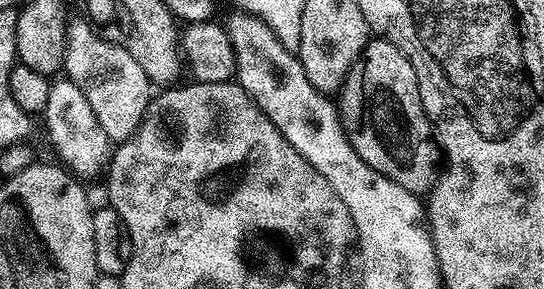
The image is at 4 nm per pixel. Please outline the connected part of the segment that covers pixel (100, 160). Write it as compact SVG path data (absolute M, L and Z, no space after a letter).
M66 78L59 79L52 83L47 108L41 113L42 119L47 119L47 136L51 139L56 154L59 155L57 157L58 163L66 168L68 172L79 178L84 178L83 176L91 176L87 178L98 177L95 175L98 172L100 175L110 161L113 141L105 134L105 130L101 130L101 122L97 122L97 114L93 114L93 109L89 107L85 94L81 94L81 90L77 90L77 86L73 81Z

